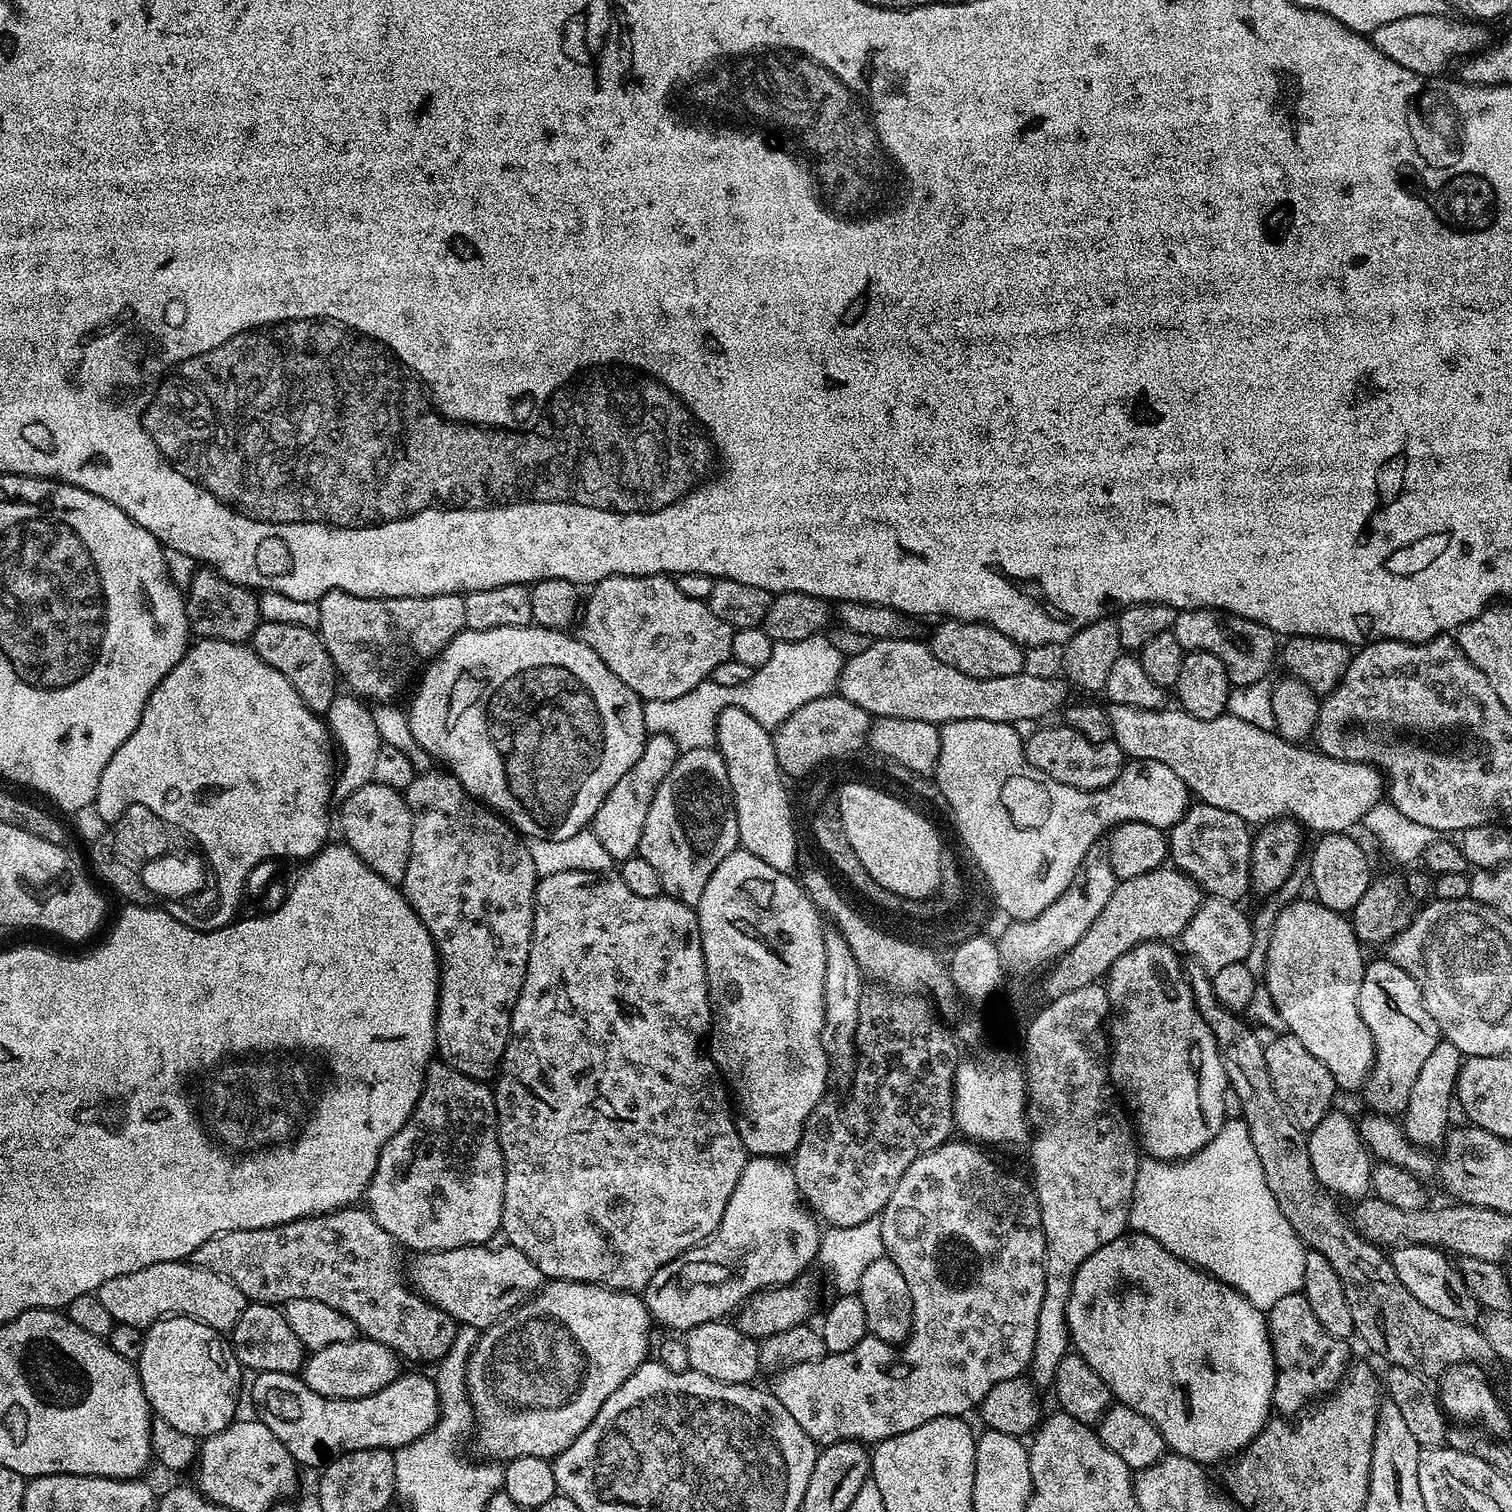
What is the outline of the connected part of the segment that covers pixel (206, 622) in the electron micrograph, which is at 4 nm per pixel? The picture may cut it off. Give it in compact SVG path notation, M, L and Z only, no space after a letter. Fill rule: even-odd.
M207 566L201 567L194 576L194 582L186 590L184 602L191 635L196 638L235 644L251 641L254 630L262 623L257 597L253 589L230 582Z

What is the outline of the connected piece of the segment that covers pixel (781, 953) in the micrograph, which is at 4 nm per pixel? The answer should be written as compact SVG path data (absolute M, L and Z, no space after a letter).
M737 847L735 852L731 852L726 858L722 858L722 862L718 862L718 870L714 870L714 874L710 874L710 882L706 882L706 890L702 890L702 898L698 905L700 941L704 951L704 965L708 979L708 1004L712 1007L712 1022L710 1035L706 1040L706 1048L738 1105L736 1129L749 1157L791 1157L802 1138L802 1130L808 1121L808 1116L818 1106L818 1102L825 1099L824 1083L827 1082L828 1076L830 1077L828 1056L822 1050L822 1038L820 1037L824 1021L822 982L826 978L826 946L824 945L826 924L825 921L820 921L822 913L805 892L803 883L799 879L792 879L796 878L793 878L789 873L774 870L774 866L766 866L766 862L762 862L762 858L750 854L745 848Z

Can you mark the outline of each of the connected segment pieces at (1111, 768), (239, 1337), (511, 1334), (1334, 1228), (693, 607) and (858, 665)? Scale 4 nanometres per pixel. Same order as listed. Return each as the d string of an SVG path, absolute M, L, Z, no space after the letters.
M1067 726L1059 727L1040 728L1032 737L1027 737L1024 740L1024 753L1028 761L1038 770L1042 770L1042 774L1050 774L1050 778L1054 778L1054 782L1062 782L1066 786L1074 786L1084 792L1093 792L1099 788L1110 786L1114 782L1114 778L1118 778L1118 774L1124 769L1126 763L1124 751L1115 742L1097 746L1091 744L1086 738L1082 738L1082 734L1078 734L1078 730Z
M248 1303L242 1310L242 1318L232 1327L230 1333L232 1353L240 1363L241 1369L261 1372L291 1372L299 1373L306 1359L304 1344L290 1330L283 1311L275 1304Z
M554 1280L545 1283L536 1295L529 1296L524 1303L512 1309L508 1315L493 1322L489 1328L483 1329L477 1335L476 1345L468 1355L464 1389L468 1392L468 1407L474 1424L476 1420L476 1440L480 1443L481 1450L488 1455L485 1457L496 1462L507 1462L523 1456L555 1458L568 1449L578 1438L578 1434L582 1434L582 1430L586 1430L586 1426L590 1426L590 1422L594 1422L594 1418L598 1414L598 1410L602 1410L606 1398L610 1398L610 1394L614 1394L614 1390L618 1390L618 1386L622 1386L626 1382L626 1378L630 1378L630 1374L634 1374L634 1370L649 1359L648 1327L653 1327L653 1324L652 1317L648 1315L648 1307L635 1292L619 1292L616 1288L603 1288L600 1284L583 1284L577 1280Z
M1196 970L1196 973L1191 973L1190 983L1196 999L1196 1008L1202 1014L1206 1026L1210 1026L1216 1039L1220 1061L1224 1073L1228 1075L1231 1095L1233 1097L1236 1095L1244 1103L1242 1119L1250 1130L1250 1142L1254 1142L1258 1162L1262 1162L1262 1170L1266 1174L1266 1186L1270 1186L1270 1194L1274 1194L1274 1202L1278 1202L1278 1210L1286 1214L1286 1222L1294 1226L1294 1234L1298 1234L1300 1241L1311 1251L1322 1254L1322 1258L1326 1258L1330 1266L1334 1266L1334 1274L1338 1274L1342 1282L1342 1290L1346 1290L1346 1306L1350 1306L1350 1318L1354 1318L1353 1333L1357 1337L1360 1335L1361 1342L1370 1351L1377 1352L1380 1357L1388 1361L1386 1363L1389 1365L1410 1369L1426 1378L1439 1377L1450 1367L1460 1363L1495 1361L1497 1357L1491 1349L1490 1342L1479 1327L1475 1328L1477 1326L1475 1323L1442 1318L1442 1314L1434 1314L1434 1310L1422 1306L1422 1302L1418 1302L1418 1298L1414 1298L1414 1294L1410 1294L1410 1290L1402 1286L1391 1259L1377 1245L1359 1236L1346 1219L1345 1213L1344 1216L1340 1213L1336 1206L1337 1197L1327 1188L1323 1188L1314 1174L1306 1133L1290 1118L1286 1106L1282 1106L1282 1098L1274 1094L1274 1082L1270 1082L1270 1070L1266 1070L1266 1054L1262 1040L1251 1032L1253 1029L1237 1013L1221 1007L1214 998L1212 981L1203 971Z
M667 575L611 576L600 580L591 592L588 605L582 608L579 639L585 640L590 650L594 650L594 654L598 654L598 658L602 658L602 662L606 662L606 666L610 666L610 670L614 670L614 674L618 674L643 701L679 698L694 690L694 686L705 683L714 666L722 666L722 662L733 659L734 630L731 626L722 622L705 601L686 598L686 594L678 590L675 579Z
M905 638L872 640L862 654L847 657L840 671L838 692L854 702L854 706L862 706L862 710L866 710L872 718L889 716L930 722L937 726L943 726L950 720L985 720L1020 726L1023 720L1040 720L1051 712L1059 713L1069 703L1070 685L1063 678L1051 680L1048 676L1035 676L1031 670L1010 674L1010 678L970 678L970 674L962 674L962 670L954 670L954 666L946 666L946 662L938 662L927 643L919 644L916 638Z

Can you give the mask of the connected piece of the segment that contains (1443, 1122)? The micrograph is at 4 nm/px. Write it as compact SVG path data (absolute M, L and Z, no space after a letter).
M1440 1039L1434 1046L1434 1051L1426 1057L1426 1063L1410 1089L1410 1102L1402 1113L1402 1131L1410 1145L1417 1144L1420 1148L1439 1149L1445 1143L1450 1131L1448 1115L1454 1112L1454 1097L1456 1095L1456 1079L1460 1073L1462 1057L1454 1042Z

